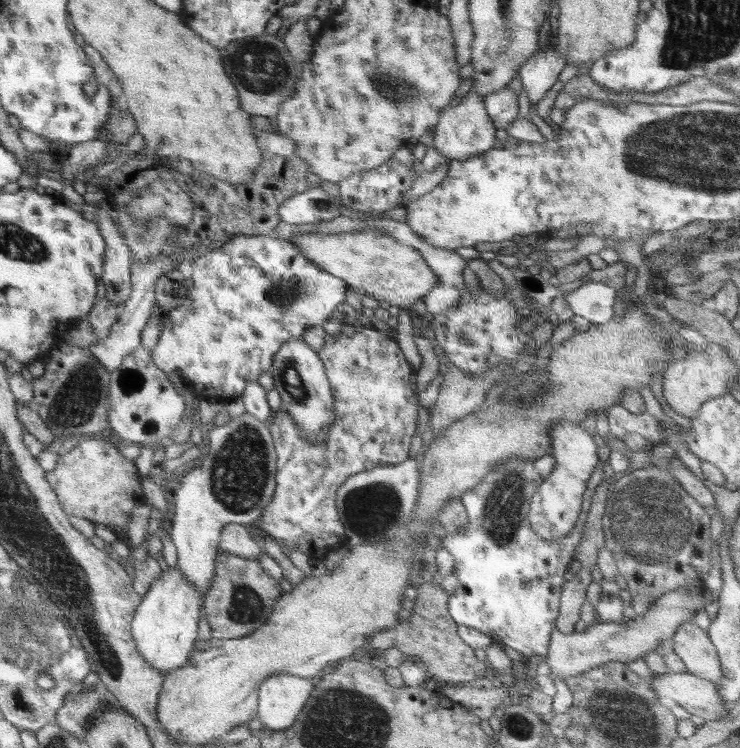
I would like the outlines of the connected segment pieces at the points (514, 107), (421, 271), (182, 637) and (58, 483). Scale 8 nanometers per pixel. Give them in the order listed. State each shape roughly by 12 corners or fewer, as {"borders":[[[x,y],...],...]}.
{"borders":[[[508,86],[486,95],[496,129],[520,117],[518,95]],[[380,230],[290,238],[322,271],[410,308],[438,275]],[[178,564],[131,622],[140,656],[164,675],[199,640],[204,594]],[[103,435],[45,478],[68,516],[126,543],[147,502],[136,464]]]}

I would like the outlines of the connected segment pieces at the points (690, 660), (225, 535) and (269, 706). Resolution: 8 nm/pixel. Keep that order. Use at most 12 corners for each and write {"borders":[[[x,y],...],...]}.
{"borders":[[[682,623],[672,650],[688,673],[718,683],[722,667],[708,633]],[[226,524],[220,552],[257,559],[262,548],[243,524]],[[268,676],[258,690],[258,720],[288,728],[316,681]]]}

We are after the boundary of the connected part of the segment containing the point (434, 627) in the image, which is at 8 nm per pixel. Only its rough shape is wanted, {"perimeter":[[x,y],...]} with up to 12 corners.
{"perimeter":[[420,582],[411,616],[374,632],[443,684],[490,673],[457,633],[448,592]]}

